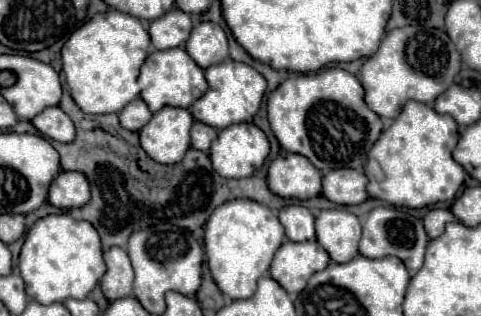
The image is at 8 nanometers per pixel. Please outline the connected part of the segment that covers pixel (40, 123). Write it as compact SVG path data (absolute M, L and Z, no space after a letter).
M47 107L31 123L49 139L61 143L71 143L75 139L75 125L61 107Z

